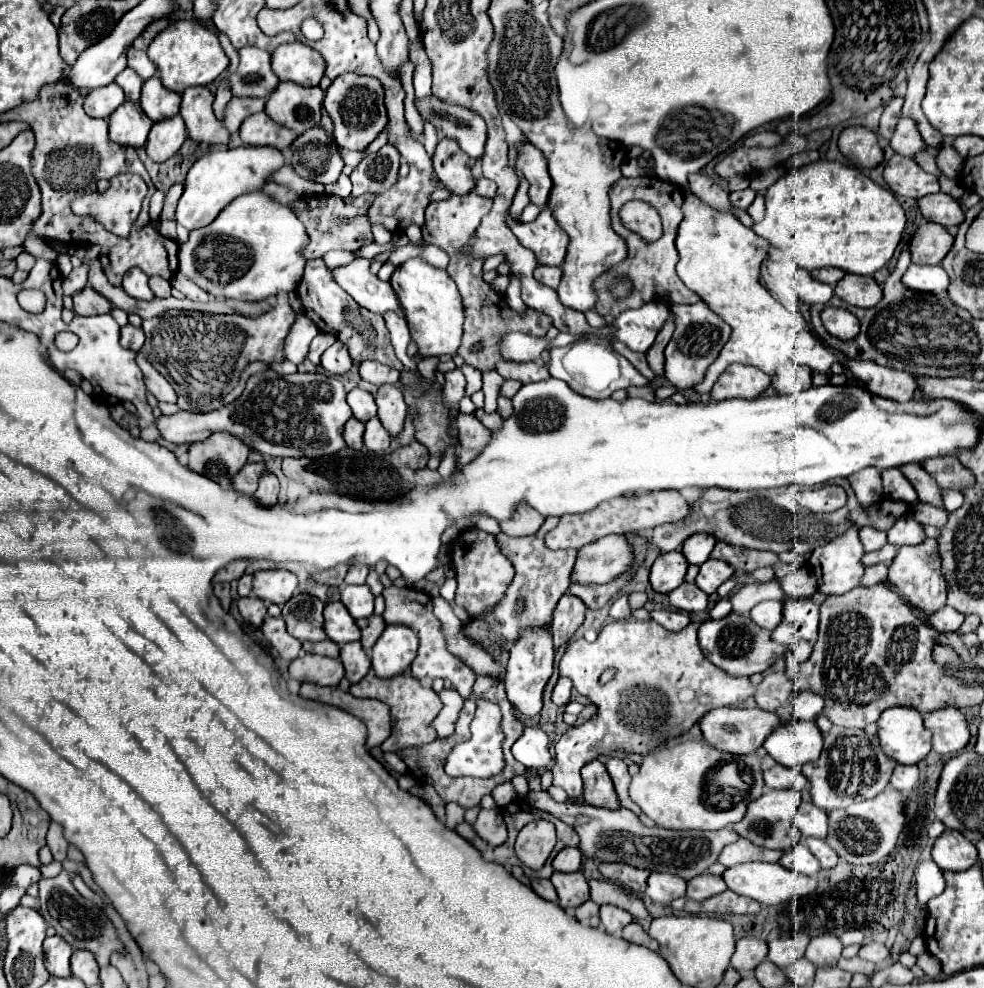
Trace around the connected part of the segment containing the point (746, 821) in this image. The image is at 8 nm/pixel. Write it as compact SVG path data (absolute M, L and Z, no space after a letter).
M779 789L779 791L765 791L757 801L749 803L745 817L733 825L739 837L749 839L757 847L765 849L779 849L779 851L789 851L799 841L799 831L793 827L793 815L801 803L801 795L793 789Z

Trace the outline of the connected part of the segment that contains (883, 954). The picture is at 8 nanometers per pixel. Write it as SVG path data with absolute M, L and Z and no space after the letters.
M865 943L861 949L859 949L859 957L865 959L865 961L871 961L871 963L881 963L889 957L889 949L881 943Z

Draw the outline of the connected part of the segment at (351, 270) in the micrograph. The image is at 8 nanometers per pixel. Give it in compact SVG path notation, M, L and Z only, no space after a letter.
M355 259L345 267L333 269L333 277L361 307L375 311L377 315L393 311L405 319L405 311L397 299L397 293L389 283L373 275L369 271L369 265L369 259Z

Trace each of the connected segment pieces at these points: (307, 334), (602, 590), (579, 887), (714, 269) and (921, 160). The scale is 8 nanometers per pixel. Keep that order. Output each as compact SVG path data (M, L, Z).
M303 313L297 315L287 339L285 339L285 359L299 365L309 353L309 343L319 333L317 325Z
M627 573L627 575L615 579L613 583L607 583L607 585L581 585L581 583L573 583L569 587L569 593L579 597L589 609L601 609L611 599L611 591L613 591L613 595L617 595L629 583L629 577L631 577L631 573Z
M555 871L551 875L551 883L557 889L559 905L563 909L579 907L581 903L585 903L589 899L589 885L581 871L577 871L577 873L557 873Z
M695 195L685 197L683 215L685 217L679 225L676 238L679 279L693 293L697 293L711 307L711 311L715 311L733 327L731 339L719 353L717 361L707 369L705 379L693 389L697 393L709 393L717 377L731 363L755 365L773 377L783 357L783 345L791 339L791 335L801 331L803 321L797 317L793 321L793 315L759 283L761 261L765 259L769 247L767 239L753 233L749 227L737 221L737 217L701 203Z
M919 153L919 155L915 157L915 161L919 163L919 167L921 167L923 171L933 173L937 179L943 175L943 173L941 173L941 169L937 167L937 163L935 163L935 159L933 159L933 155L931 155L931 153Z

